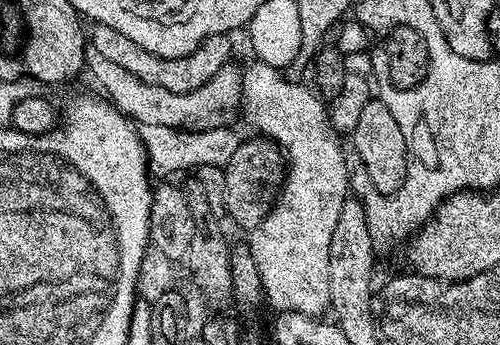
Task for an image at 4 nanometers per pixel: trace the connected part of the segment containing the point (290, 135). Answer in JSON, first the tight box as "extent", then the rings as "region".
{"extent":[243,60,347,317],"region":[[[254,60],[250,69],[243,73],[243,117],[254,125],[260,136],[276,141],[287,162],[285,183],[277,204],[259,223],[259,227],[248,230],[248,251],[262,277],[264,300],[282,313],[302,313],[305,317],[317,317],[330,308],[329,303],[329,252],[331,235],[335,235],[335,223],[339,223],[339,211],[347,199],[345,193],[345,153],[341,150],[338,134],[329,121],[326,102],[308,84],[289,83],[282,70]]]}

